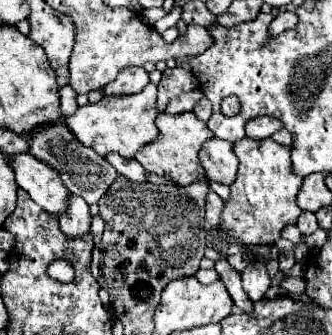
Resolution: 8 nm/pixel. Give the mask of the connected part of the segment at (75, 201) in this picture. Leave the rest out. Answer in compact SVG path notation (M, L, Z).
M70 196L68 198L68 208L66 212L62 212L58 216L60 220L60 228L64 234L70 234L70 238L76 238L76 236L84 236L88 230L90 230L90 222L92 222L92 216L90 216L90 208L88 204L80 198L80 196Z

